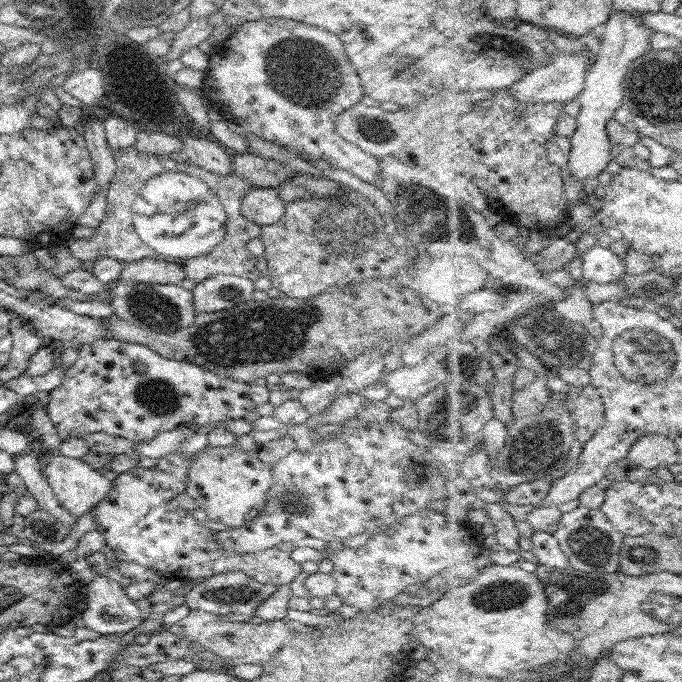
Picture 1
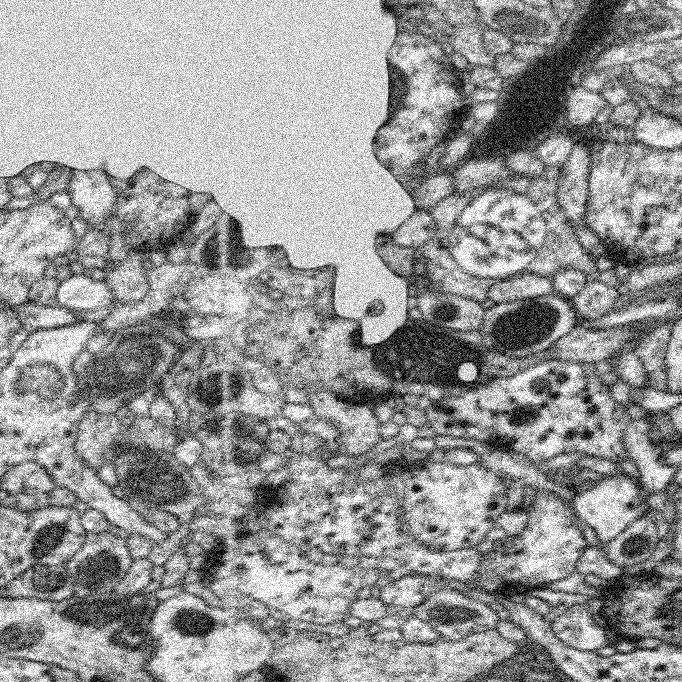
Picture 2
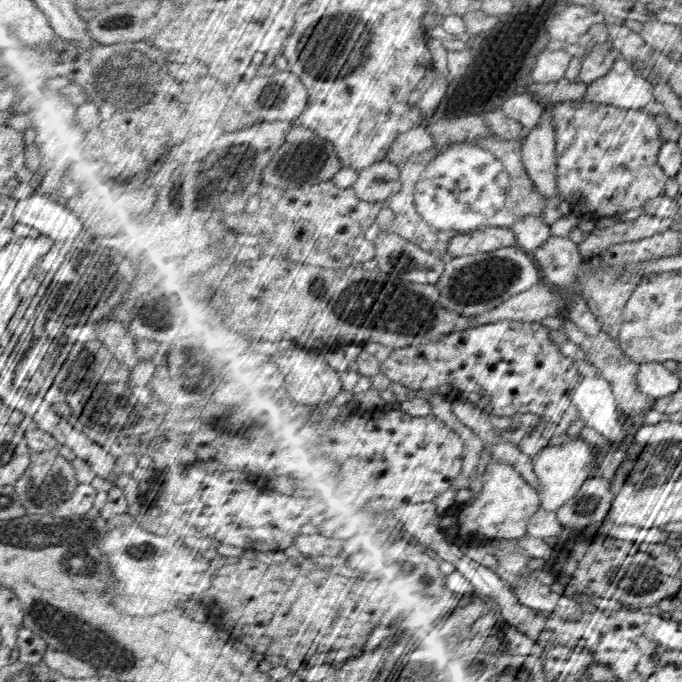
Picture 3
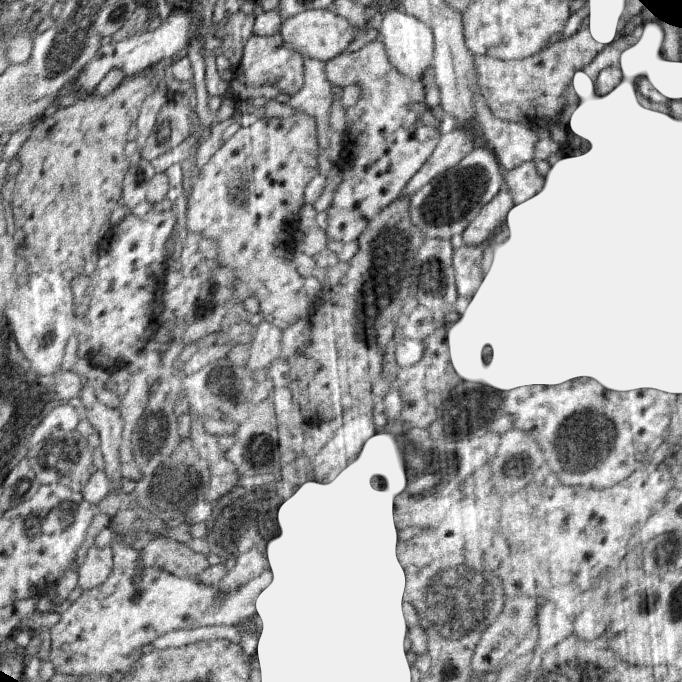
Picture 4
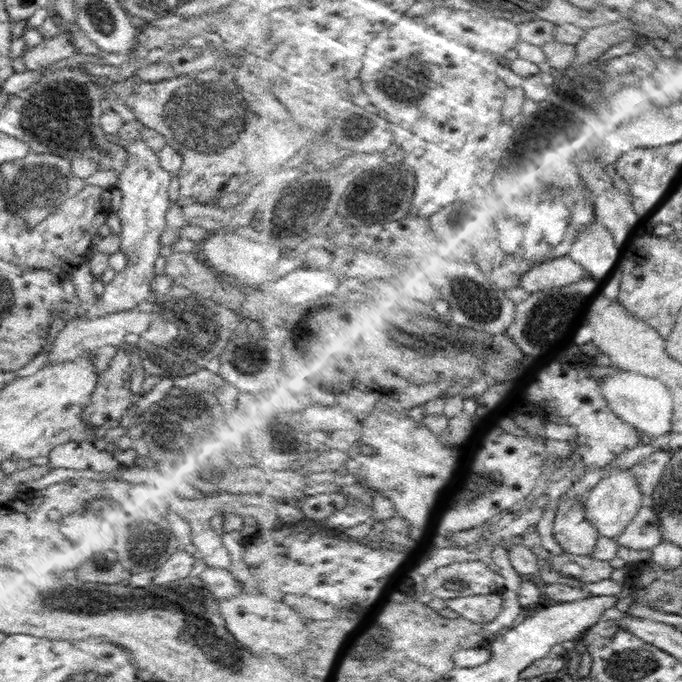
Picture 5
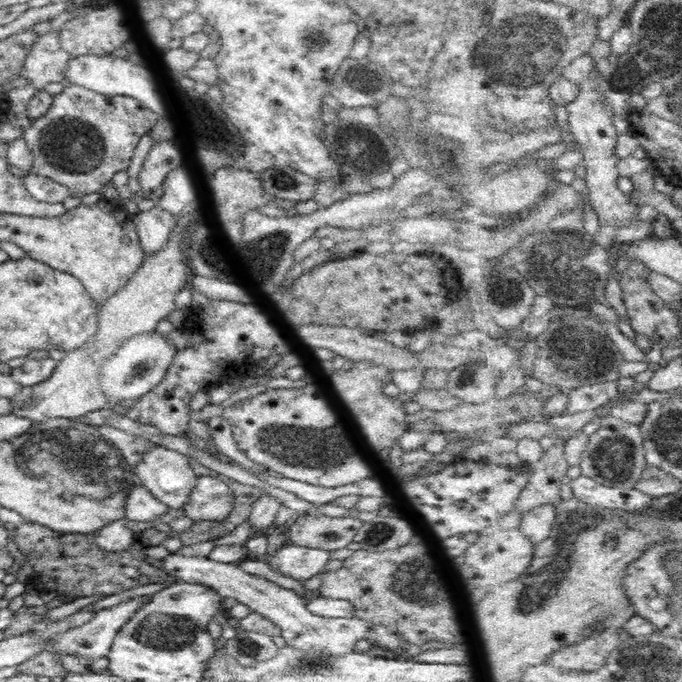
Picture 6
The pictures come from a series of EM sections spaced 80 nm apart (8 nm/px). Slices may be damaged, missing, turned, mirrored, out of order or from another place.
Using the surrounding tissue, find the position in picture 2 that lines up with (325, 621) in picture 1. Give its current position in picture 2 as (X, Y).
(360, 642)

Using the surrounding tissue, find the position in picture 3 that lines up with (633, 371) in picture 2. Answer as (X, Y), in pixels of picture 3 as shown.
(593, 330)

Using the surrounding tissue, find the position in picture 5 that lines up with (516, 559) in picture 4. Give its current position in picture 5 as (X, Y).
(266, 85)

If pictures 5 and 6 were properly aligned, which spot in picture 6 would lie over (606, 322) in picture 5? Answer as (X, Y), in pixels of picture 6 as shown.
(154, 288)

